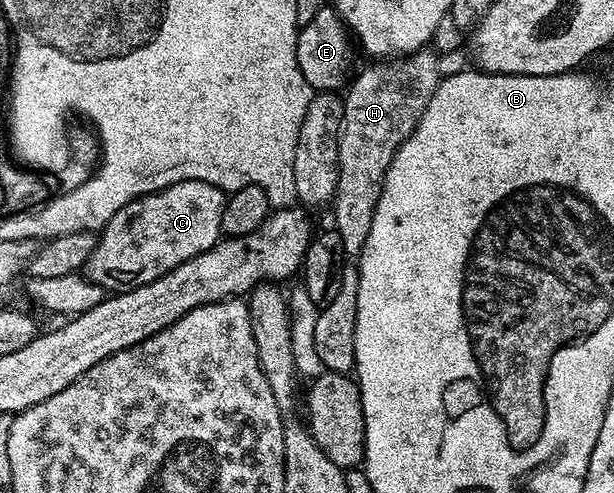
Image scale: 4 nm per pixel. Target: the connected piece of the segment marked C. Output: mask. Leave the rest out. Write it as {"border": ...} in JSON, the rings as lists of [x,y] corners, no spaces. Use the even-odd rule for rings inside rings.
{"border":[[[185,178],[177,183],[168,184],[168,187],[161,191],[150,191],[137,199],[129,199],[126,205],[118,209],[118,213],[110,217],[108,223],[103,224],[94,253],[90,253],[88,258],[86,278],[104,287],[105,292],[119,293],[146,285],[170,273],[170,269],[190,261],[190,257],[198,257],[198,253],[210,249],[222,238],[220,226],[225,198],[226,192],[222,189],[206,181]]]}

